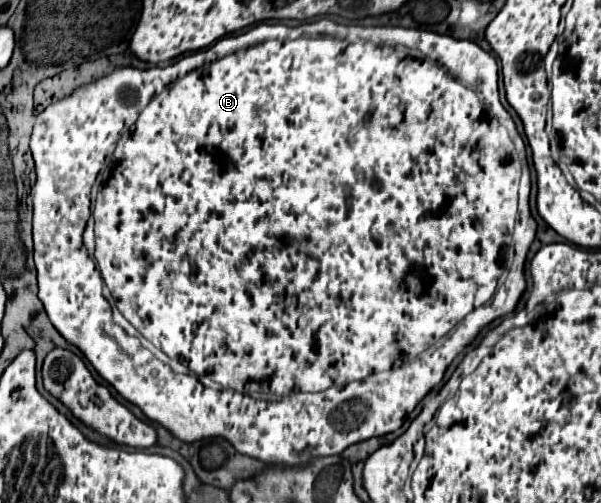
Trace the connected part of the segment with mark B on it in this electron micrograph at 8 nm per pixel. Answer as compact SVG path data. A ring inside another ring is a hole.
M322 17L312 23L302 23L296 27L290 27L281 22L262 22L253 29L249 29L247 33L225 37L225 39L217 41L213 47L207 47L207 49L195 51L195 53L187 53L185 57L181 57L179 61L175 61L171 65L153 67L153 69L145 69L145 71L131 69L131 67L115 69L113 73L109 73L109 75L105 75L97 81L75 87L71 95L51 103L43 113L39 113L35 117L35 127L33 127L33 135L31 135L31 153L35 162L35 169L37 169L36 182L32 188L32 236L33 241L35 241L35 267L37 267L37 279L39 279L39 299L45 307L53 327L65 337L67 343L81 349L81 353L89 359L89 363L95 367L95 371L109 385L113 385L115 391L123 399L137 405L149 421L159 423L173 437L177 437L185 443L195 443L195 441L209 439L209 437L223 437L239 453L249 455L253 459L259 459L263 463L303 465L315 455L319 455L319 457L339 455L349 445L355 445L355 443L371 439L371 437L381 437L381 435L393 433L403 425L405 417L421 403L421 399L427 397L431 393L431 389L435 389L441 383L447 367L453 363L453 359L459 353L463 353L463 349L467 345L473 343L473 339L479 335L479 331L485 325L489 325L493 319L515 311L515 307L517 307L517 303L519 303L519 299L521 299L521 295L527 287L527 283L525 283L525 257L527 257L527 251L529 251L529 247L535 239L537 223L531 217L529 207L530 170L525 159L523 159L521 176L521 163L517 159L517 155L525 155L525 143L521 135L517 133L517 127L515 127L511 115L505 111L505 107L499 101L495 57L491 57L487 51L483 51L473 41L459 41L459 39L453 39L449 35L439 35L439 33L433 33L433 31L419 31L419 29L405 29L405 27L355 27L355 24L338 23L327 17ZM199 147L203 147L203 155L199 155L199 159L195 159L195 151L199 151ZM517 189L519 189L519 220L515 225L515 219L517 219ZM461 193L469 197L467 203L455 203L457 201L455 195L461 195ZM89 216L93 216L95 219L96 245L93 257L90 257L87 249L83 247L83 231L85 231ZM511 231L513 231L512 239L515 252L513 265L509 269L505 281L501 285L497 285L499 277L505 271L503 269L503 259L505 259L507 243L511 239Z

